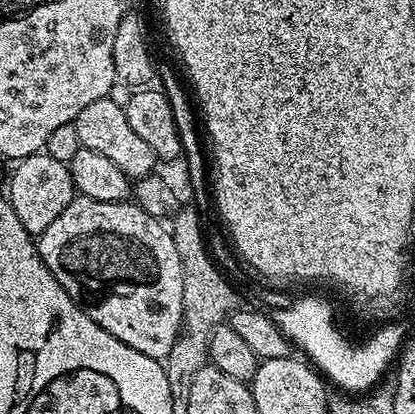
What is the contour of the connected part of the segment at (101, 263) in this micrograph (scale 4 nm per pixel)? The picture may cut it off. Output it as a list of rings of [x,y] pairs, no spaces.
[[[78,195],[43,233],[37,234],[36,244],[44,267],[56,275],[56,283],[108,335],[120,339],[128,347],[155,359],[165,359],[172,343],[180,335],[184,275],[180,255],[176,252],[173,232],[161,220],[148,215],[139,206],[126,201],[104,203]]]

